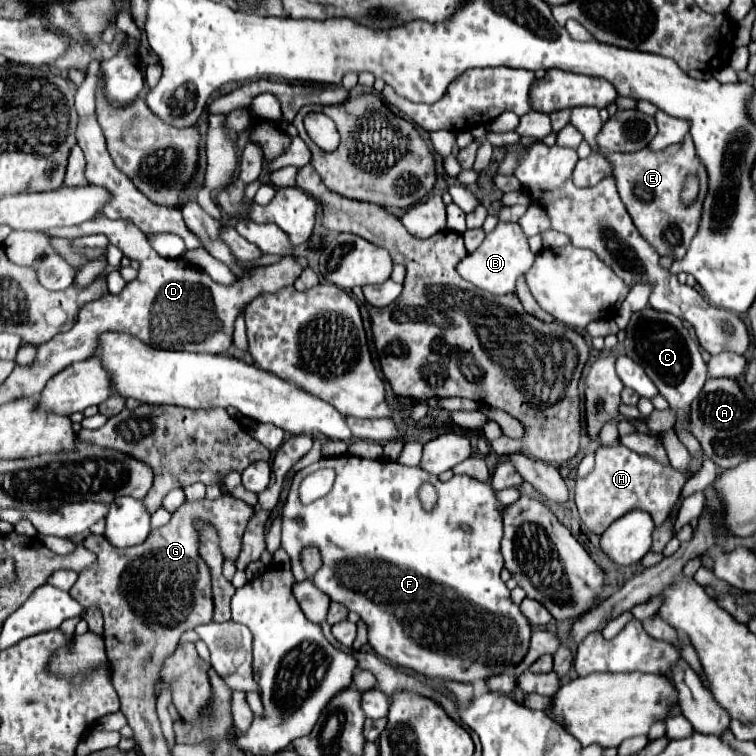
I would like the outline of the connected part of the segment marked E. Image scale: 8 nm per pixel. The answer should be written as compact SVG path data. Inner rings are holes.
M687 135L681 143L669 145L661 151L651 151L645 147L637 153L607 153L603 157L607 157L607 161L613 165L617 191L639 233L657 249L659 255L673 259L685 255L697 231L701 201L708 191L708 175L695 155L691 135ZM689 175L699 177L699 195L691 205L685 205L681 193Z

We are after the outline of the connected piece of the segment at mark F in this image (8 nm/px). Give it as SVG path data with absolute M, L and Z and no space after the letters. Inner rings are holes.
M339 455L339 457L323 457L319 459L315 465L309 465L305 469L301 469L293 483L291 483L291 491L287 495L287 503L283 507L283 537L281 537L281 547L287 551L287 555L291 557L291 569L293 569L293 577L295 581L305 581L307 573L303 569L301 563L301 551L305 547L317 547L321 553L321 567L319 571L311 577L311 581L331 597L331 601L341 603L343 607L347 607L349 611L355 611L367 625L369 625L369 645L373 647L373 651L387 659L391 665L401 667L401 669L411 669L415 673L427 675L427 677L439 677L439 679L451 679L451 681L479 681L479 679L487 679L491 675L503 673L507 669L513 669L517 663L523 661L527 649L529 649L529 637L531 637L531 625L529 621L525 621L525 615L521 613L519 605L515 605L511 601L511 591L507 589L507 585L501 581L499 573L503 569L503 555L501 555L501 539L503 539L503 521L501 521L501 505L495 499L495 491L491 489L489 483L477 481L469 475L453 475L453 479L449 479L447 483L441 483L435 475L425 473L423 477L423 469L419 467L405 467L399 465L395 461L387 461L387 459L365 459L365 457L357 457L357 455ZM319 467L333 467L337 477L335 477L335 485L333 491L327 493L323 499L317 499L315 505L301 505L299 501L299 483L303 481L305 475L309 475L311 471L319 469ZM423 483L431 483L437 491L437 503L433 505L431 511L425 511L419 499L419 489Z

